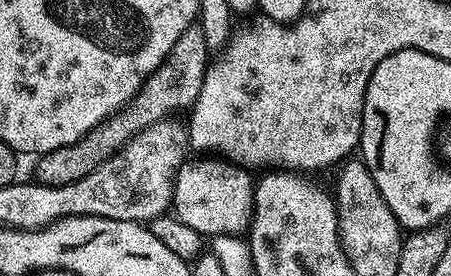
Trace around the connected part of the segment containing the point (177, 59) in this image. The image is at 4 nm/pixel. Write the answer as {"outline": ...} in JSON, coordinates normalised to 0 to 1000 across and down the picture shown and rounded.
{"outline":[[[432,87],[399,116],[399,145],[381,159],[381,188],[319,290],[319,304],[255,413],[242,413],[213,464],[204,464],[169,522],[142,522],[142,536],[124,536],[115,551],[91,562],[75,601],[73,641],[86,674],[140,674],[186,652],[231,580],[239,580],[266,536],[293,507],[319,464],[357,442],[359,431],[390,413],[390,399],[419,402],[443,348],[443,319],[452,304],[457,243],[468,221],[470,188],[452,159],[452,116]]]}

